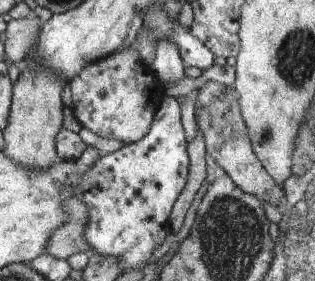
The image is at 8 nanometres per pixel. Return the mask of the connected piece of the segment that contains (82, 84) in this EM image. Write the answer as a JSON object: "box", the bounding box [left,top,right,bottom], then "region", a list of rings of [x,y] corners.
{"box":[69,47,163,145],"region":[[[133,47],[89,64],[69,83],[73,93],[71,108],[82,128],[105,139],[119,140],[125,145],[138,142],[150,132],[157,102],[153,102],[149,94],[151,90],[163,88],[159,88],[157,80],[145,68]]]}

